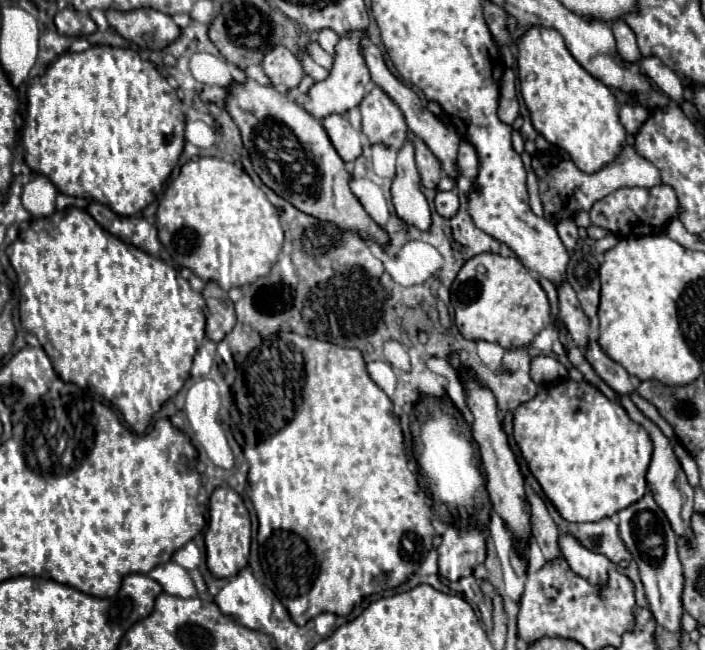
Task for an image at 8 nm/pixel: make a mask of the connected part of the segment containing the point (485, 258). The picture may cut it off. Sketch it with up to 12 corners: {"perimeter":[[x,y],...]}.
{"perimeter":[[479,254],[451,302],[469,340],[505,350],[551,324],[541,284],[515,258]]}

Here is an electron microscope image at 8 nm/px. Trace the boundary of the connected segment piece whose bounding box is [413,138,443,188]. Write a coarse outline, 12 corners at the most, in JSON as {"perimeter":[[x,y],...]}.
{"perimeter":[[413,138],[415,162],[423,186],[437,188],[443,174],[439,160]]}

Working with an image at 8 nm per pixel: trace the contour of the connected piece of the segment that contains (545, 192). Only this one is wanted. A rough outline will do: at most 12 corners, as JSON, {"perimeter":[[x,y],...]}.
{"perimeter":[[625,146],[585,174],[537,152],[533,170],[545,218],[569,218],[629,186],[661,184],[659,170]]}

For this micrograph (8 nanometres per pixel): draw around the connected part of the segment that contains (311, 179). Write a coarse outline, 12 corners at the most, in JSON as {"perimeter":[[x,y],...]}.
{"perimeter":[[233,80],[225,108],[253,170],[303,214],[387,232],[351,192],[321,120]]}

